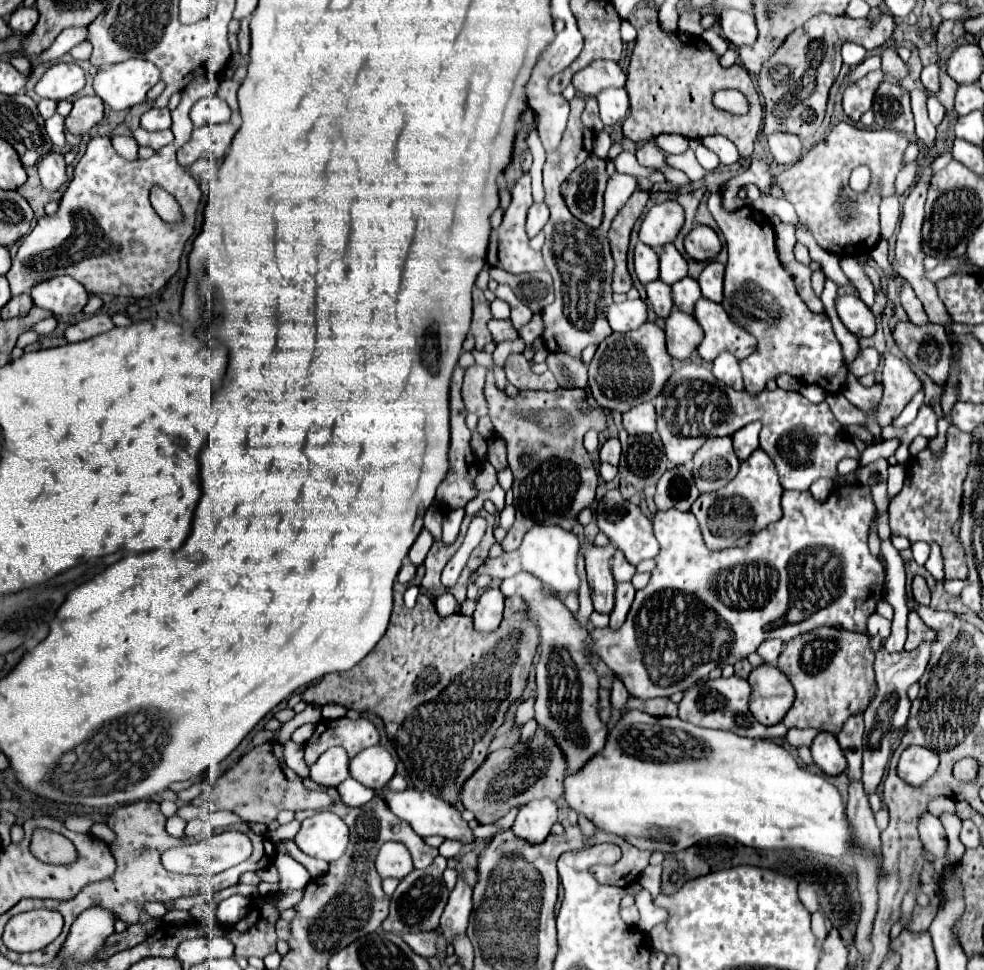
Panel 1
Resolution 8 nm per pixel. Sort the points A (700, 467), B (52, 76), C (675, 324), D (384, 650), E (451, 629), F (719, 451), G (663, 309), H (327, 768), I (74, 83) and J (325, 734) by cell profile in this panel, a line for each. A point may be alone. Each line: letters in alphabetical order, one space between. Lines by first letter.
A F
B I
C
D E
G
H
J

